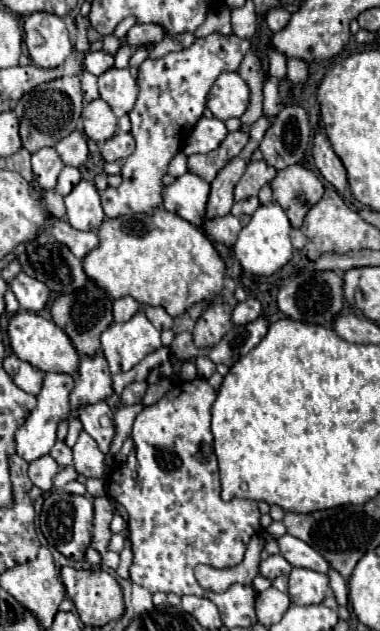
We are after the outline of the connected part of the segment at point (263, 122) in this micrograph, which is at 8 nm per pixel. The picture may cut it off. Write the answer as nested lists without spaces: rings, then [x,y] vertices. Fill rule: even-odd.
[[[261,115],[253,125],[251,125],[251,129],[249,129],[249,143],[245,145],[245,147],[259,147],[259,143],[261,143],[261,139],[263,139],[263,135],[265,135],[265,131],[269,129],[269,125],[271,125],[271,117],[267,117],[267,115]]]

